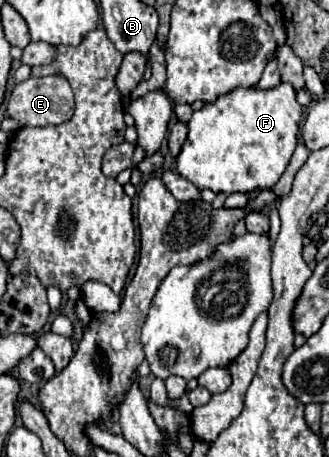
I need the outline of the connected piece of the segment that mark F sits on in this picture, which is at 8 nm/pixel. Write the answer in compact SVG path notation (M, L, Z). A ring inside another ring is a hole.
M282 82L270 90L248 90L236 88L226 96L220 96L214 104L206 104L202 110L194 112L188 122L188 140L176 158L178 172L190 180L196 188L210 188L214 194L232 192L254 192L272 188L284 174L298 140L298 122L302 120L302 106L296 102L296 90Z

